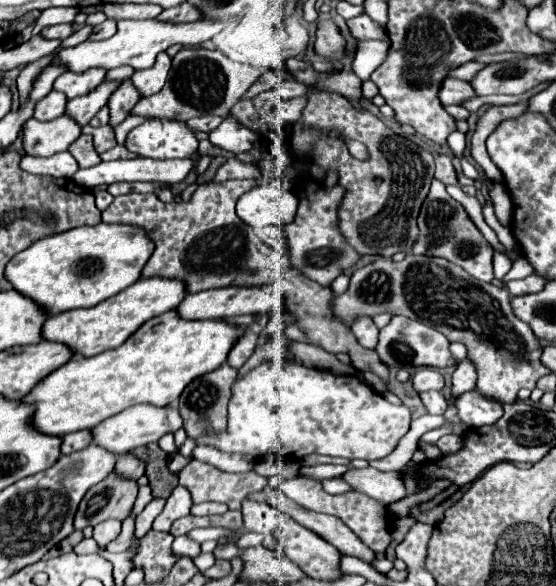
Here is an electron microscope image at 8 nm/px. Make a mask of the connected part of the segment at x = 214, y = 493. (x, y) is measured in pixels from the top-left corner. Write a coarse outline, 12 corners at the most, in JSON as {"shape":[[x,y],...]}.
{"shape":[[198,460],[178,472],[194,504],[224,502],[240,510],[268,478],[228,474]]}

